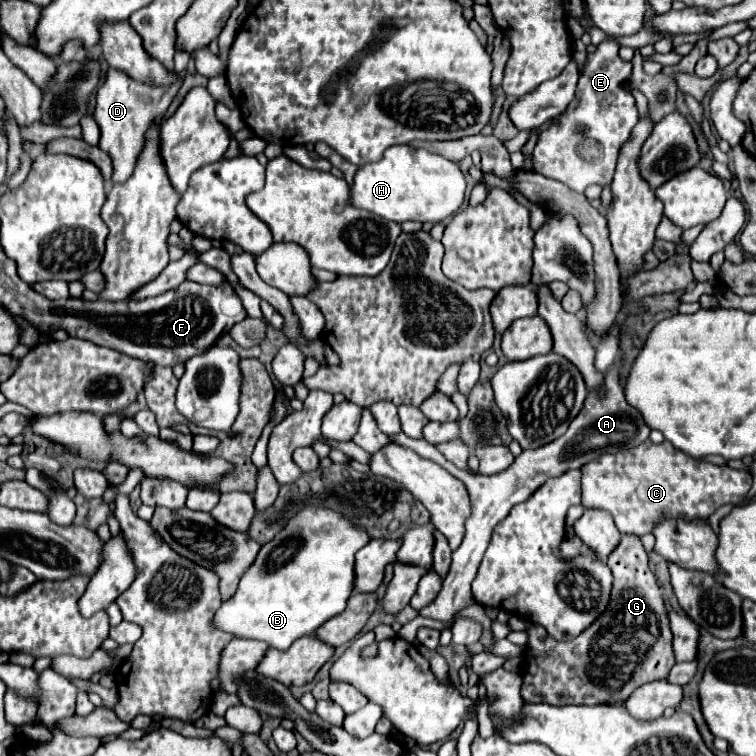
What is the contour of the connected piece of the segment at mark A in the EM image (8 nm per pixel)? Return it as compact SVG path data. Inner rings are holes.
M614 364L614 368L606 374L604 386L606 386L606 396L598 398L598 396L590 394L586 398L580 414L572 420L572 424L568 426L568 432L564 436L560 436L558 440L554 440L554 442L550 442L550 444L546 444L538 450L524 450L514 460L514 464L510 468L506 468L504 472L494 474L494 476L482 476L482 474L478 476L476 472L458 470L452 462L448 462L442 456L442 452L436 446L428 444L422 438L416 440L416 438L404 436L402 432L388 436L396 444L414 450L422 458L428 458L428 460L440 464L442 468L452 472L456 478L460 478L464 482L464 486L468 488L468 494L470 494L470 500L472 500L472 512L470 512L470 518L466 520L464 540L462 540L460 548L452 554L452 566L450 566L450 572L446 576L446 580L442 582L440 594L436 596L436 600L430 606L420 610L422 616L448 622L448 620L453 620L454 615L466 606L476 603L472 598L470 584L472 584L472 580L476 576L476 570L480 566L480 560L482 560L482 556L488 548L492 530L496 528L496 524L500 524L508 516L512 506L528 500L532 496L532 492L538 490L544 484L544 480L560 476L562 472L568 472L572 468L582 468L584 464L592 462L596 456L602 456L604 452L624 452L624 450L640 446L642 442L648 440L650 428L642 420L640 412L636 408L632 408L624 398L624 390L618 382L618 364Z

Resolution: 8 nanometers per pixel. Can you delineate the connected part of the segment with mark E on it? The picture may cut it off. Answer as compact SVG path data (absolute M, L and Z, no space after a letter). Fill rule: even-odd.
M604 40L594 54L588 54L580 68L578 104L564 110L564 114L554 118L552 124L538 134L532 154L534 172L560 180L576 192L584 192L590 184L606 186L612 182L612 168L616 168L620 144L628 140L638 122L636 100L626 86L632 74L632 62L624 62L618 50L620 46L614 40Z

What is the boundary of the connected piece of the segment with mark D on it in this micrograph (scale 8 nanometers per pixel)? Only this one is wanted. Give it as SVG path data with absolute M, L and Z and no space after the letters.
M108 68L104 84L96 92L94 118L102 132L100 148L104 152L108 152L108 156L112 158L112 164L114 164L112 182L126 182L132 176L136 158L138 158L140 150L144 148L146 130L150 128L150 124L156 122L158 116L164 116L164 112L172 100L172 94L168 98L164 98L168 90L170 88L160 88L156 92L156 88L148 88L146 84L132 80L128 74L120 72L116 68Z

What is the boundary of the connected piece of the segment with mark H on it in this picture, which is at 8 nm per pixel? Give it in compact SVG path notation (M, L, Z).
M392 146L378 162L358 168L350 188L350 204L370 210L392 222L442 222L452 216L464 202L464 172L448 158L416 150L410 146Z

